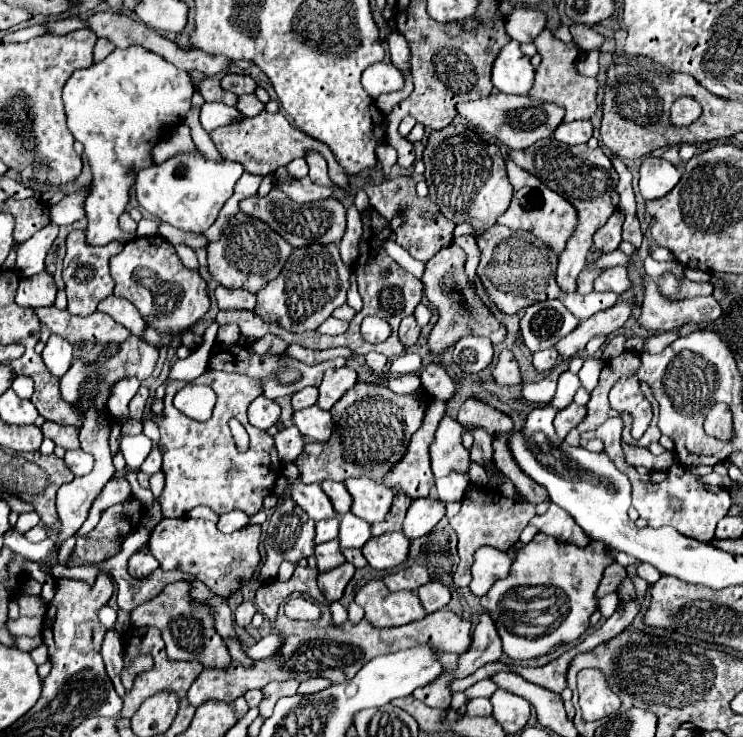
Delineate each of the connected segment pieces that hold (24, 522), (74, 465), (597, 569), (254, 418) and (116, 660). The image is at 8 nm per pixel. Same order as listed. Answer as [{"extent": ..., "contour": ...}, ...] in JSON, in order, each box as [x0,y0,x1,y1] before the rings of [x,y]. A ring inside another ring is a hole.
[{"extent":[15,512,41,534],"contour":[[[29,512],[29,514],[21,514],[19,516],[19,520],[17,520],[17,524],[15,524],[15,530],[17,532],[21,532],[21,534],[25,534],[27,530],[31,530],[33,526],[37,526],[41,522],[41,518],[39,518],[39,514],[37,512]]]},{"extent":[63,450,93,476],"contour":[[[69,450],[69,452],[65,452],[63,460],[75,476],[85,476],[93,468],[93,456],[83,450]]]},{"extent":[481,532,615,660],"contour":[[[541,532],[535,534],[529,544],[517,550],[509,576],[497,580],[481,598],[481,606],[495,620],[495,626],[503,640],[503,652],[511,660],[529,660],[547,652],[549,644],[543,638],[547,626],[543,626],[541,620],[541,614],[545,614],[545,610],[549,608],[545,600],[551,600],[551,646],[555,646],[557,642],[571,644],[589,628],[589,616],[597,610],[595,592],[601,582],[603,570],[615,562],[615,558],[607,554],[607,550],[609,546],[605,542],[591,540],[589,546],[581,548]]]},{"extent":[247,398,281,430],"contour":[[[255,398],[247,410],[247,416],[249,416],[249,424],[251,426],[257,426],[259,430],[267,430],[271,428],[277,420],[279,420],[279,414],[281,414],[281,408],[275,400],[269,400],[269,398]]]},{"extent":[100,630,126,698],"contour":[[[108,630],[104,636],[100,654],[115,691],[123,698],[126,694],[121,681],[121,671],[124,667],[124,636],[115,630]]]}]

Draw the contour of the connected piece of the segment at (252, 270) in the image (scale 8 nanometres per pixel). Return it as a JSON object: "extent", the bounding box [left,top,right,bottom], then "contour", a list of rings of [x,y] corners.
{"extent":[207,210,291,292],"contour":[[[241,210],[231,216],[223,228],[223,236],[217,242],[207,244],[207,266],[209,274],[227,288],[245,288],[249,292],[257,292],[265,282],[273,280],[285,260],[291,254],[289,242],[285,242],[273,228],[265,226],[265,222],[243,214]]]}

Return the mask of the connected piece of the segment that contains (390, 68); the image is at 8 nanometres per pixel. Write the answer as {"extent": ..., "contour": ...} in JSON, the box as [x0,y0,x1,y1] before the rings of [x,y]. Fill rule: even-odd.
{"extent":[363,62,403,98],"contour":[[[379,62],[363,72],[363,88],[371,98],[379,98],[385,92],[403,88],[403,76],[391,62]]]}

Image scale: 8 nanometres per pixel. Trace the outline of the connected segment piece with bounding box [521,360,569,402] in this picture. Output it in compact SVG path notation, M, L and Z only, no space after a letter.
M561 360L549 374L545 374L541 380L537 382L527 382L523 388L521 388L521 396L525 400L531 400L531 402L549 402L555 394L555 386L557 386L557 378L561 372L565 372L569 368L569 362L567 360Z

